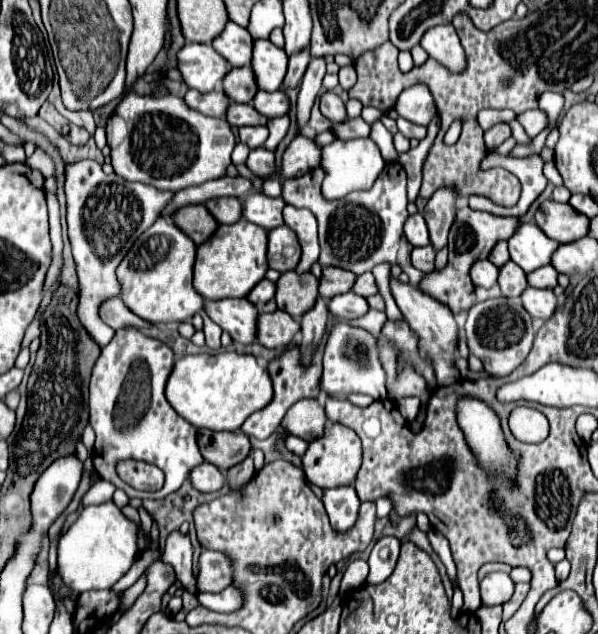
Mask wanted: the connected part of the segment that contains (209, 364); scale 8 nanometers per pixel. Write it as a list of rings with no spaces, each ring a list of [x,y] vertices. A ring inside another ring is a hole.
[[[202,353],[202,355],[186,355],[176,361],[168,385],[166,397],[172,407],[186,417],[196,429],[212,429],[212,431],[238,431],[240,425],[252,413],[264,409],[272,397],[272,379],[268,367],[260,365],[250,353]]]

